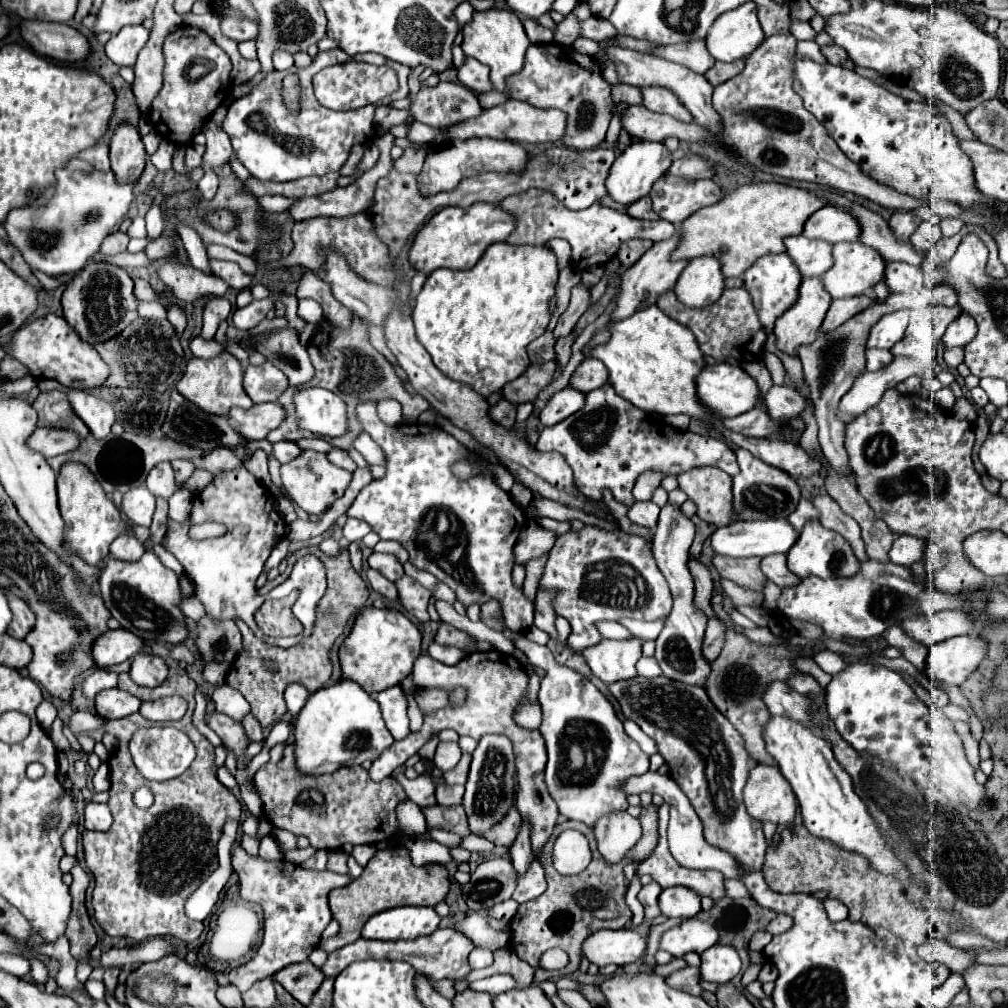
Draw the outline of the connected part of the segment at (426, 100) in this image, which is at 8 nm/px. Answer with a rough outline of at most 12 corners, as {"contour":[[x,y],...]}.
{"contour":[[439,82],[409,92],[413,120],[433,128],[481,114],[473,90]]}

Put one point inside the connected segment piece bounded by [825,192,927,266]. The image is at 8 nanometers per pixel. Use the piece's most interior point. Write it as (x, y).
(875, 232)

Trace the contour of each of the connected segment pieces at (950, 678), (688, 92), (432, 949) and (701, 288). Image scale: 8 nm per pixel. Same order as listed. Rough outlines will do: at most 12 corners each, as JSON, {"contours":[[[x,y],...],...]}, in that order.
{"contours":[[[981,636],[931,646],[927,674],[963,684],[987,654]],[[603,48],[619,78],[635,88],[671,90],[711,132],[719,114],[705,76],[663,58]],[[439,928],[415,940],[359,938],[329,954],[337,976],[357,960],[405,960],[431,980],[465,978],[473,942]],[[693,258],[675,292],[685,306],[713,304],[725,290],[721,262]]]}

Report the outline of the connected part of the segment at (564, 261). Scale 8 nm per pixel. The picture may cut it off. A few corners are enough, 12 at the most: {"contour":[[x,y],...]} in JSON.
{"contour":[[565,240],[549,242],[559,270],[571,264],[571,246]]}

